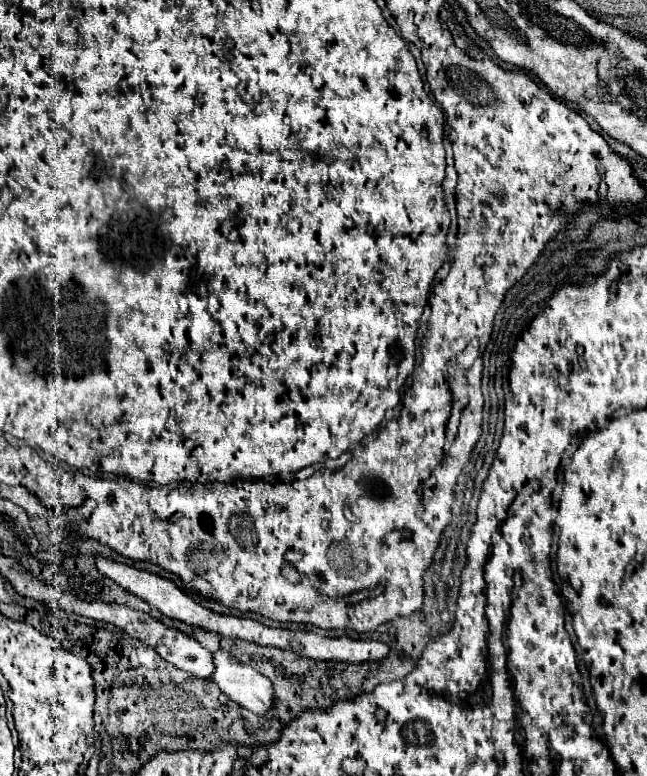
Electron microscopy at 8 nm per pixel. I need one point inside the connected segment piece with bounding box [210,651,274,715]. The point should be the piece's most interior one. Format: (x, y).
(244, 685)

